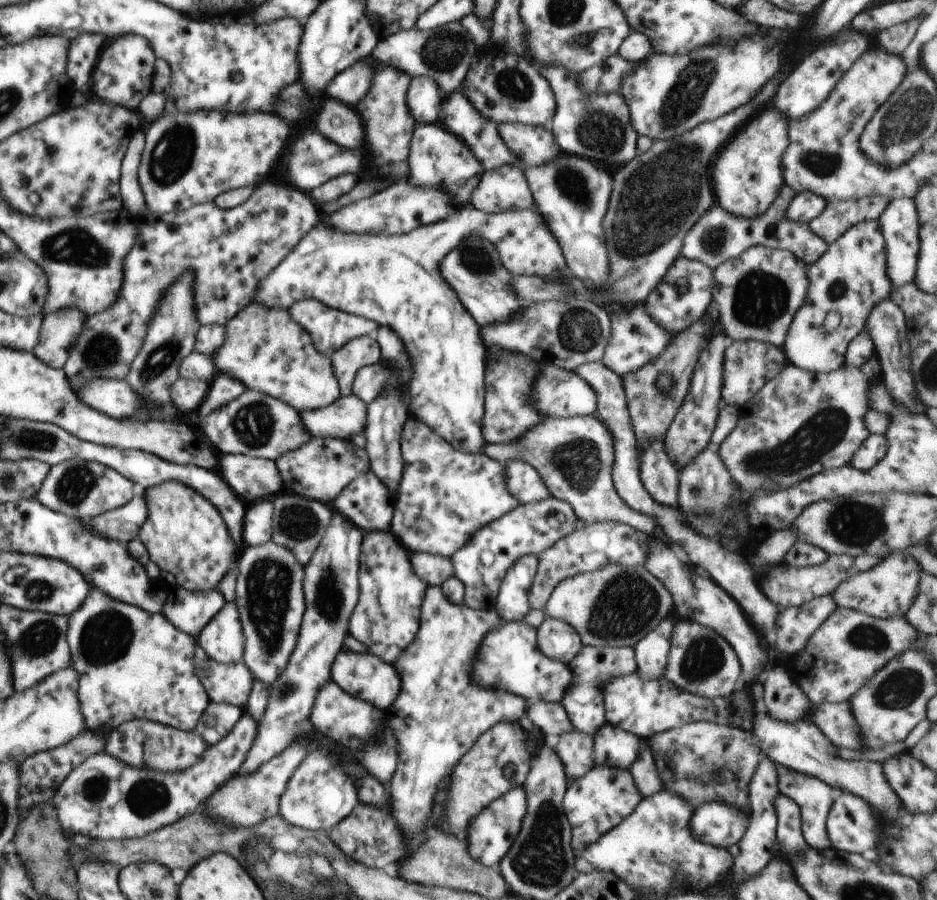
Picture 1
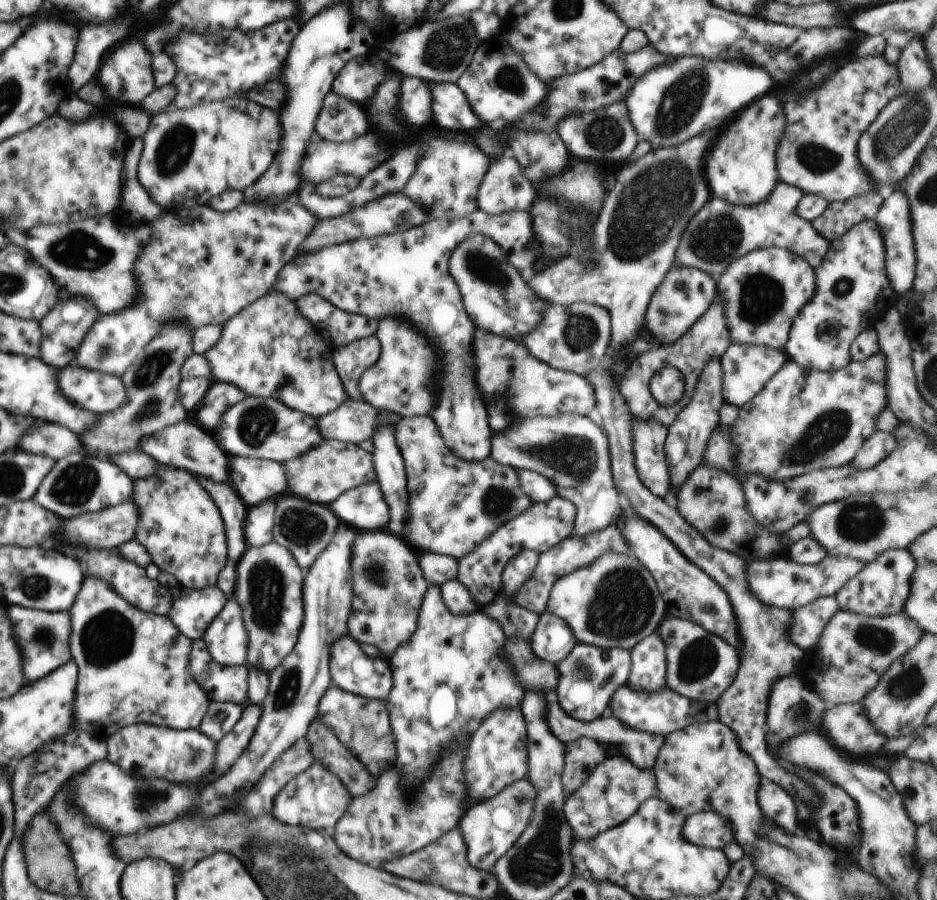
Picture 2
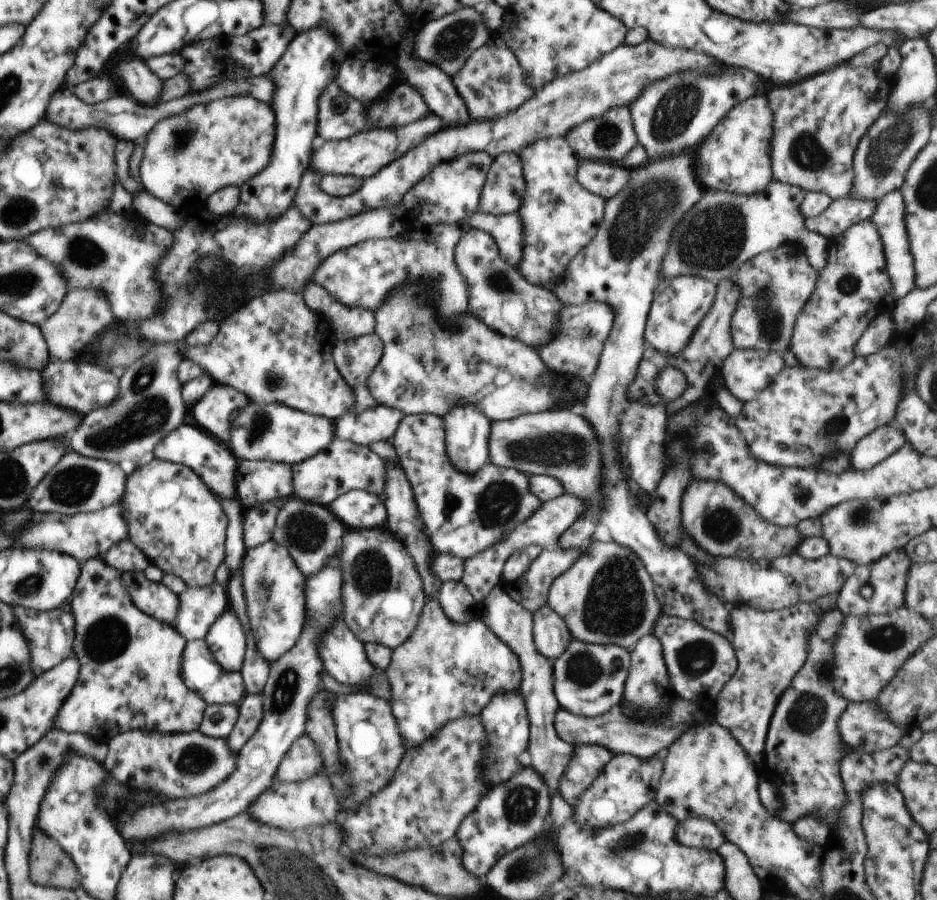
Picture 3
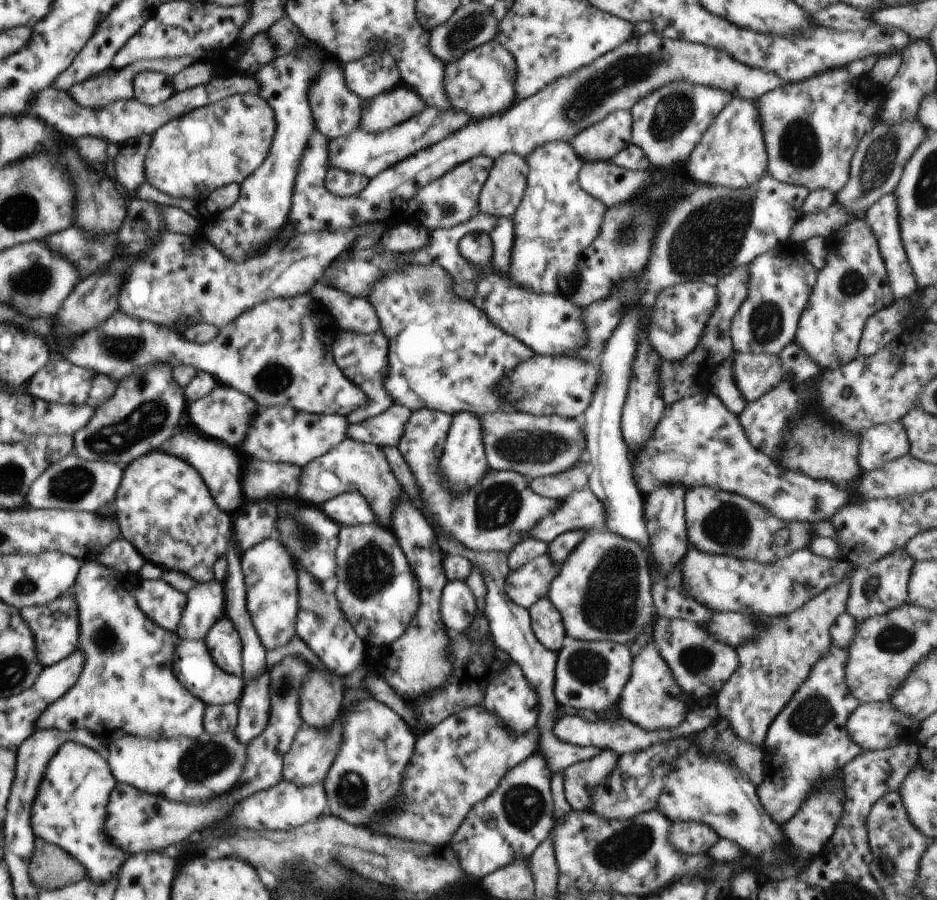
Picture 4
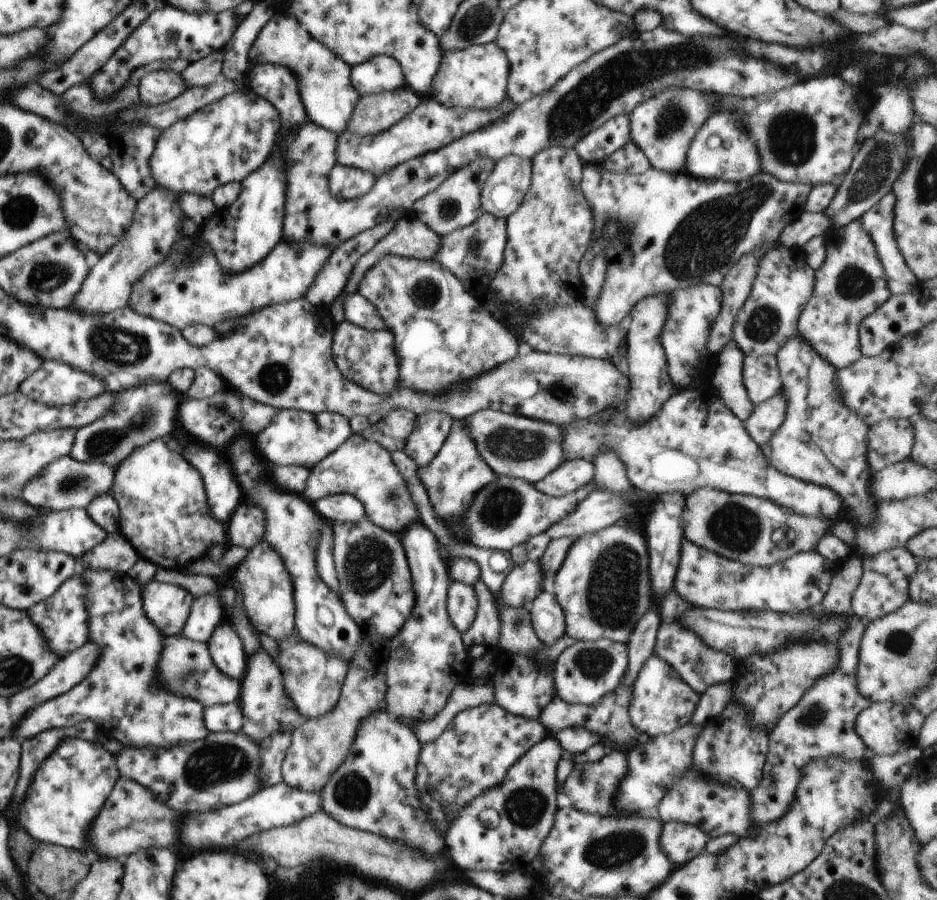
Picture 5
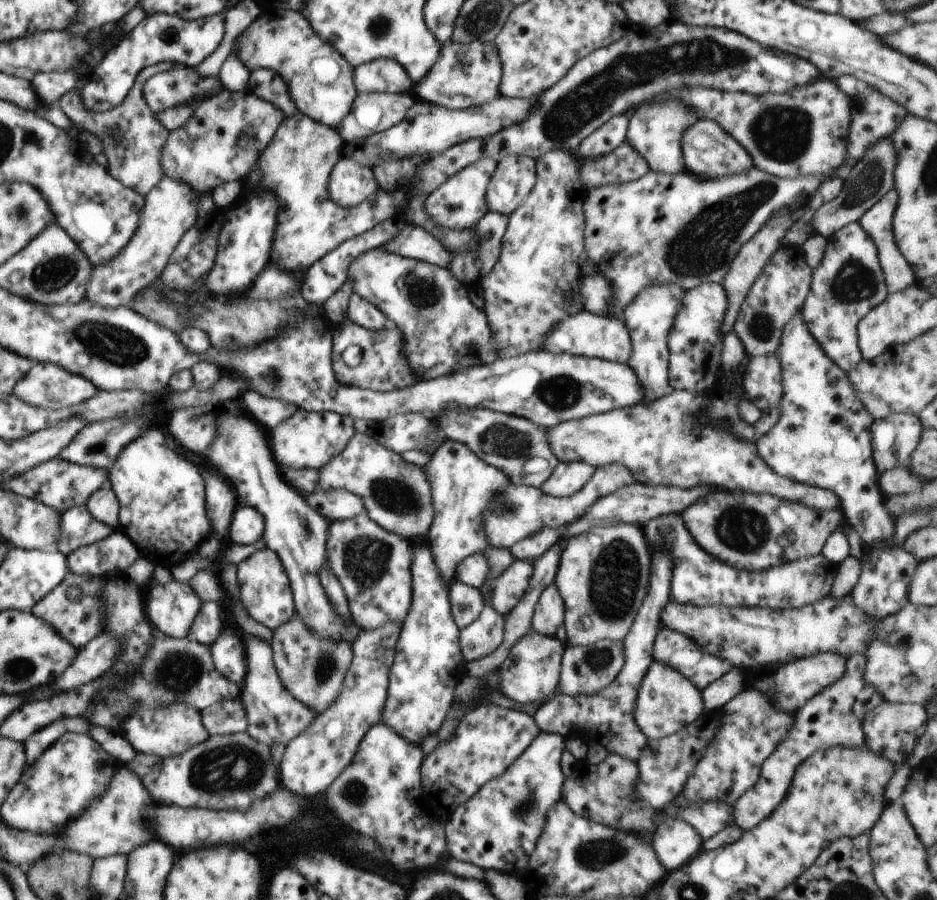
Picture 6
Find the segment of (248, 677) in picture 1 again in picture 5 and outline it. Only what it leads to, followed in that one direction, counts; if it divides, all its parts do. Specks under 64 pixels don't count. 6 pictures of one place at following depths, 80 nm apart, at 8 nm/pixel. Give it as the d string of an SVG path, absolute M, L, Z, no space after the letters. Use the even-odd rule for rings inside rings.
M184 635L164 637L157 666L157 680L173 695L183 695L200 702L203 707L228 704L239 700L241 681L226 676L214 664L207 643Z

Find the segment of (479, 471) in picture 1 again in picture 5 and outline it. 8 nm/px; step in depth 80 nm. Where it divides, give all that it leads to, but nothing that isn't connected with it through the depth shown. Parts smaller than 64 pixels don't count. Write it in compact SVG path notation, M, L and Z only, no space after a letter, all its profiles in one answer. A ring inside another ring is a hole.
M428 412L417 416L416 429L407 438L406 451L416 462L418 470L438 454L448 432L452 428L452 418L442 412ZM497 476L488 487L478 491L475 502L467 510L468 516L464 516L463 525L467 532L467 540L477 547L511 551L516 545L530 540L541 532L546 532L553 524L568 517L576 510L581 500L598 490L597 484L590 481L563 497L551 497L525 480Z

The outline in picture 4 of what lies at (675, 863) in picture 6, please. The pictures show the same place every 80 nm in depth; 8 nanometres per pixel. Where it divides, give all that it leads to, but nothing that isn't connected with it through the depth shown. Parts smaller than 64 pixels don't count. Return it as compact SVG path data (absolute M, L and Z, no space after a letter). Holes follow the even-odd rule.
M674 821L669 828L670 844L687 855L706 855L720 837L707 825Z

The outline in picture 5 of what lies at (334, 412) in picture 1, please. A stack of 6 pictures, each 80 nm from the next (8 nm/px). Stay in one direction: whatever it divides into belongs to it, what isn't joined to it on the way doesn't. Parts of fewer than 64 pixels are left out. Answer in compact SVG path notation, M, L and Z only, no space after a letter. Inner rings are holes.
M398 409L381 418L374 426L363 430L360 435L365 439L376 441L391 453L404 451L407 438L414 432L416 425L417 415L408 410Z

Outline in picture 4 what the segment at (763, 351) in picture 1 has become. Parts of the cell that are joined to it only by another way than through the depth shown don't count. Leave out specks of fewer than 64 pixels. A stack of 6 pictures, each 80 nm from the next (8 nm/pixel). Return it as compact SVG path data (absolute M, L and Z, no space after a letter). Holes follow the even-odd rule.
M736 353L733 377L747 402L754 402L784 380L779 355Z

